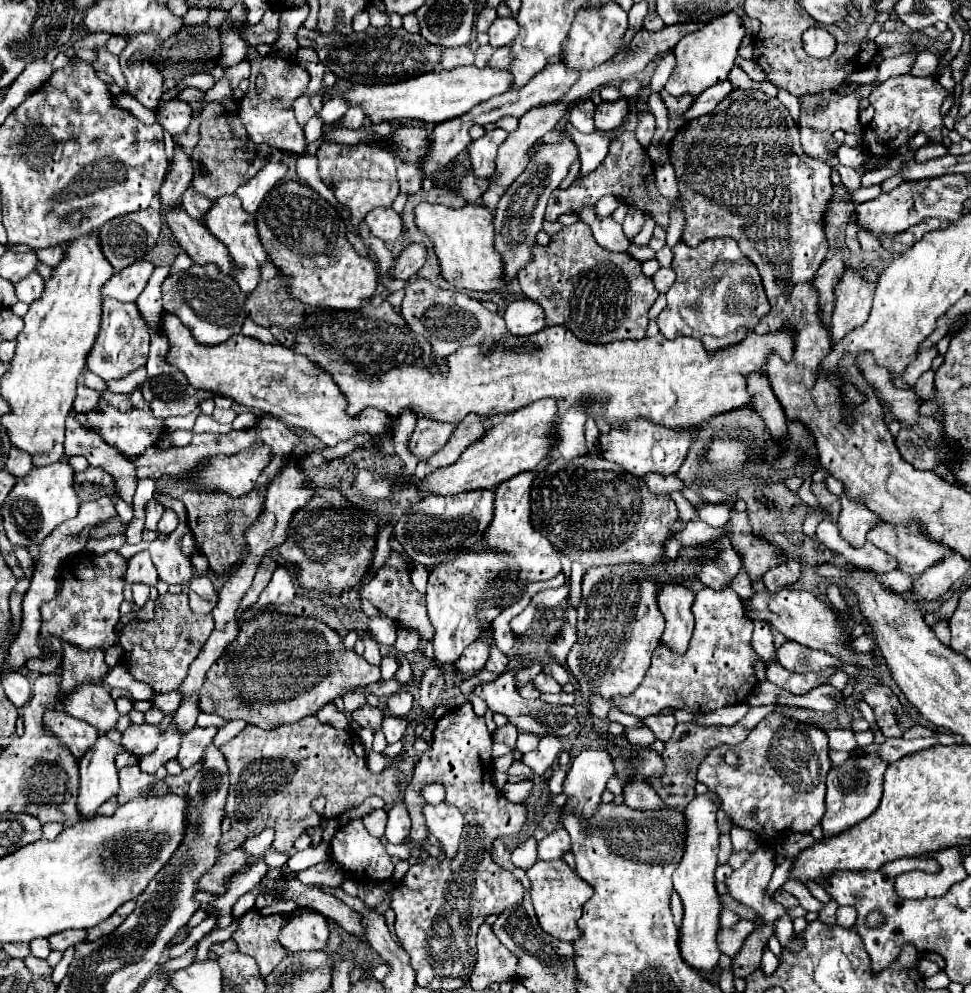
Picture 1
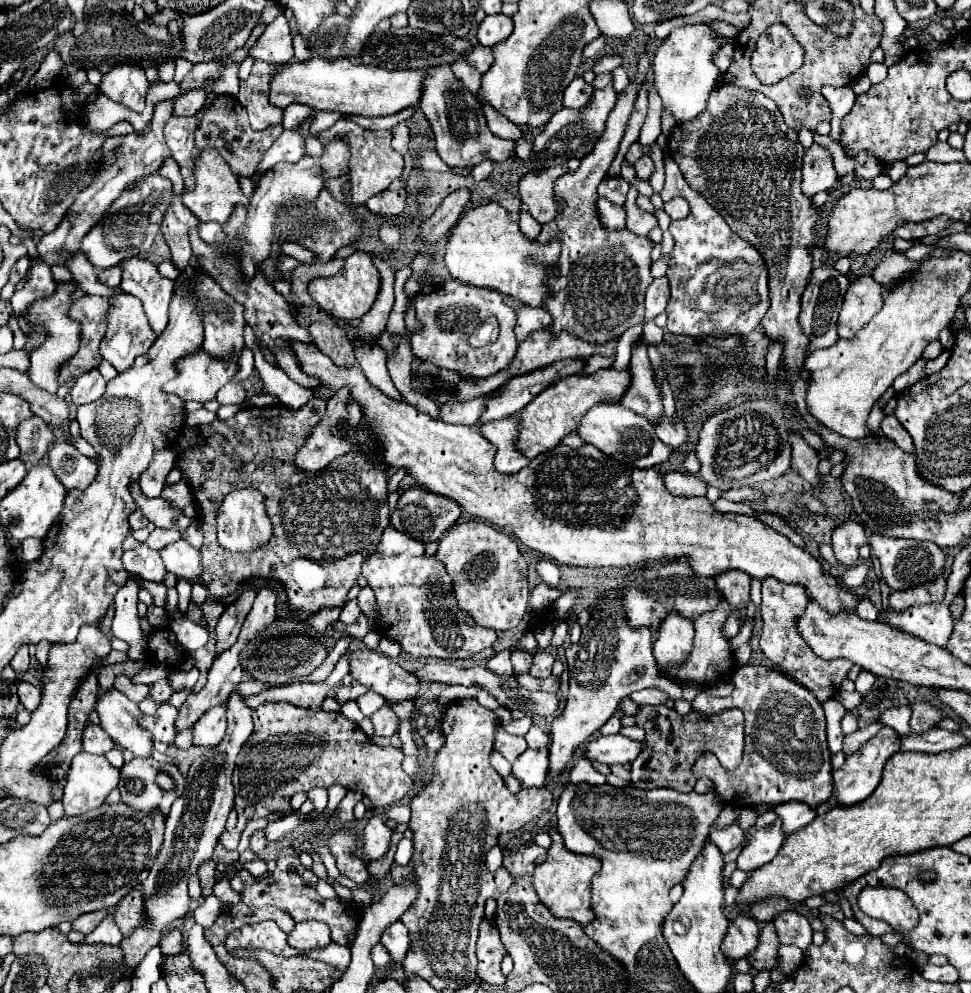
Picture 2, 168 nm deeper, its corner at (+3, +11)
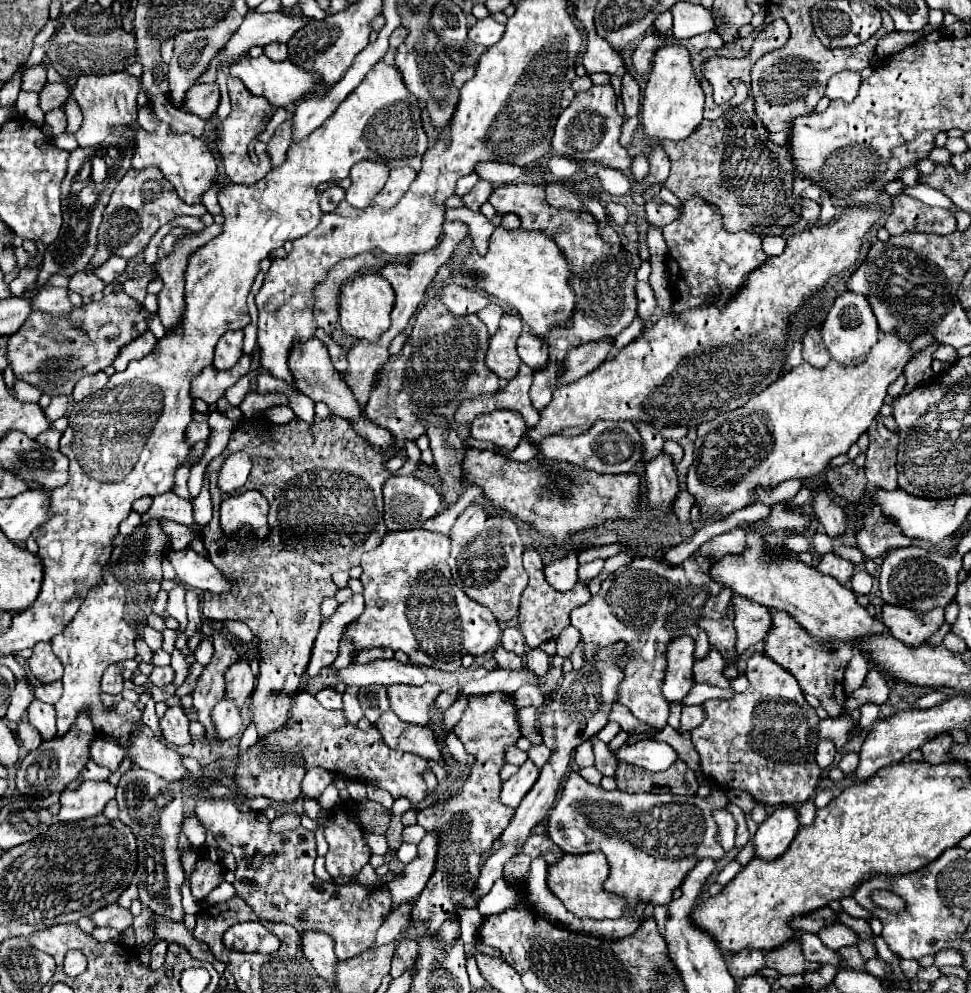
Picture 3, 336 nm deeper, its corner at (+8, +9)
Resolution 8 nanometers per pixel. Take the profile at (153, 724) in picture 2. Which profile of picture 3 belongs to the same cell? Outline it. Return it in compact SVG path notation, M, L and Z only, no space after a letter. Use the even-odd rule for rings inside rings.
M180 706L168 708L166 714L160 718L160 730L162 730L164 740L172 746L188 744L192 740L190 732L188 732L188 724L190 724L190 720L186 718L186 714Z

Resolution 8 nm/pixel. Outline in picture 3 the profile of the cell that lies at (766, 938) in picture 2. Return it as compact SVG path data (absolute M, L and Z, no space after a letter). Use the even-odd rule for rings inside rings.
M792 938L790 942L778 946L778 950L768 952L764 958L766 958L766 966L776 970L778 974L802 974L802 972L818 970L818 964L804 960L798 938Z

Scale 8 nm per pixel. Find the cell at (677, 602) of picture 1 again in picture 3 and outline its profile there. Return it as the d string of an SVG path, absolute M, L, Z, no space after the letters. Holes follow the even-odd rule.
M680 636L668 642L666 670L662 678L662 694L668 702L680 702L694 686L692 652L694 652L694 638L690 636Z

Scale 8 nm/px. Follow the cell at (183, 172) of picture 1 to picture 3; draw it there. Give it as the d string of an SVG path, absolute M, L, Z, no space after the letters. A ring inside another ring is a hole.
M212 224L212 226L206 226L204 232L190 234L190 238L182 238L182 242L178 242L178 250L174 250L170 258L162 258L162 262L154 264L154 270L164 280L164 288L158 294L158 316L166 330L178 324L180 314L184 310L184 270L190 256L202 244L218 236L218 232L220 232L220 226Z

